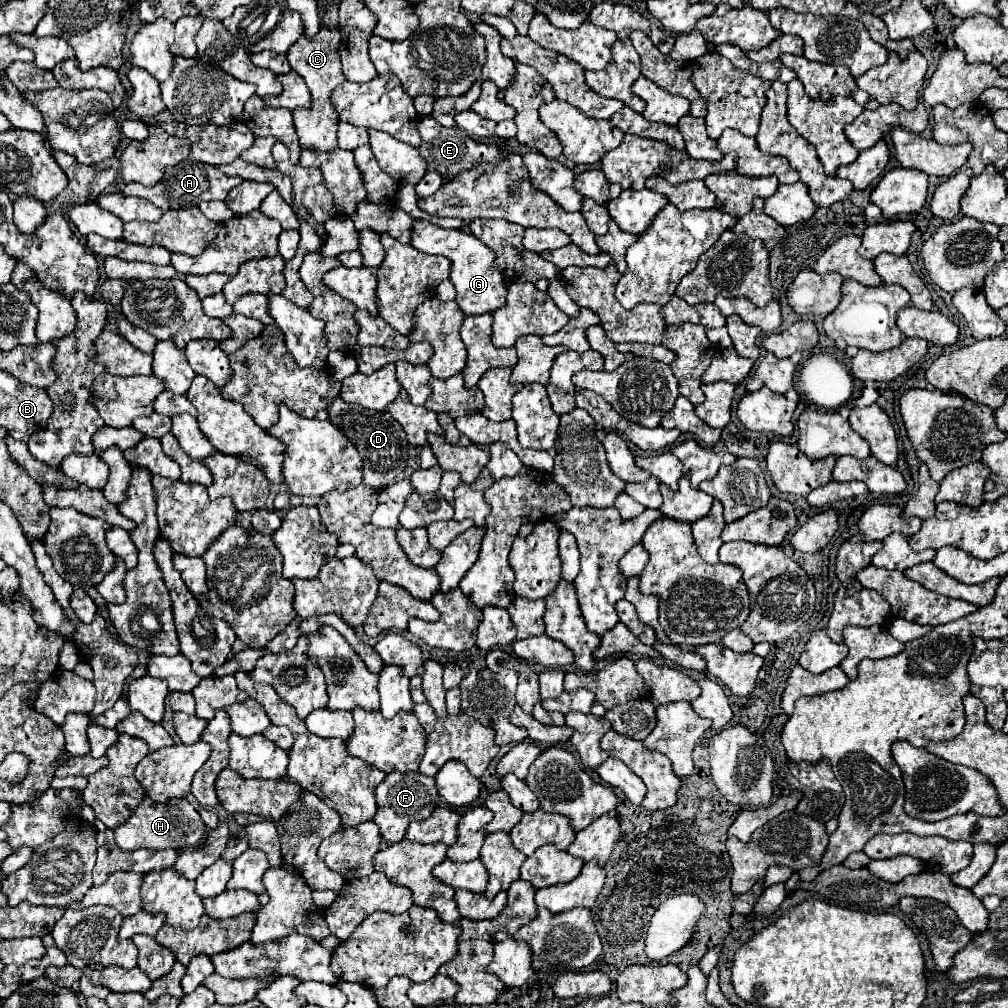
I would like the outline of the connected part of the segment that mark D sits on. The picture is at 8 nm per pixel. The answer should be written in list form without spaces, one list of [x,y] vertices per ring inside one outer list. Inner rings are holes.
[[[336,399],[332,407],[328,409],[330,421],[346,433],[346,437],[358,447],[362,459],[364,459],[364,479],[362,483],[380,491],[382,487],[396,483],[402,475],[408,459],[408,441],[402,433],[400,423],[396,423],[388,413],[384,411],[370,411],[358,405],[344,403],[342,399]]]

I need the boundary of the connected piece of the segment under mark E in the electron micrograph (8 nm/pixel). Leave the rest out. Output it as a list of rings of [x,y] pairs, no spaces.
[[[424,117],[418,125],[420,137],[422,137],[422,145],[420,145],[420,155],[426,159],[428,169],[430,171],[438,171],[444,179],[454,177],[460,171],[470,169],[476,163],[482,161],[498,161],[498,147],[496,145],[486,145],[486,143],[478,143],[474,141],[470,135],[466,135],[466,131],[458,129],[458,127],[442,127],[440,123],[436,123],[432,117]]]

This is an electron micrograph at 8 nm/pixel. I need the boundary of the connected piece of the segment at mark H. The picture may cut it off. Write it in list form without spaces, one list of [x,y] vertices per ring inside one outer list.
[[[144,795],[142,803],[132,811],[130,819],[114,829],[114,841],[122,851],[136,851],[140,847],[146,849],[176,849],[198,843],[206,831],[206,823],[202,821],[196,807],[186,799],[172,799],[172,803],[154,803],[148,795]]]

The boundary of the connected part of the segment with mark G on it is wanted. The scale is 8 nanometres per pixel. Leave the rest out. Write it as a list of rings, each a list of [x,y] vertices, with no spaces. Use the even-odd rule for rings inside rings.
[[[416,219],[412,227],[412,239],[410,245],[414,245],[418,251],[428,255],[444,255],[450,259],[450,281],[456,287],[456,303],[466,315],[480,315],[480,313],[492,313],[498,307],[506,305],[506,279],[498,271],[494,263],[494,251],[486,247],[480,239],[476,239],[472,233],[456,231],[456,229],[442,229],[426,219]]]

